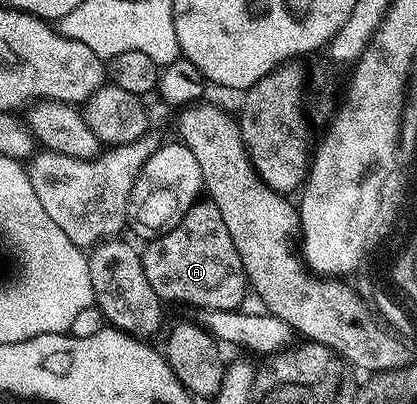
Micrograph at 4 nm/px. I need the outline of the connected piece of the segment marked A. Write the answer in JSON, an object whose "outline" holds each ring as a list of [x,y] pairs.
{"outline":[[[211,199],[197,200],[186,215],[168,233],[153,237],[143,246],[144,270],[150,287],[159,295],[161,302],[185,301],[197,305],[200,311],[223,309],[236,311],[244,301],[244,292],[249,292],[248,275],[242,267],[238,247],[226,231],[222,211]]]}

